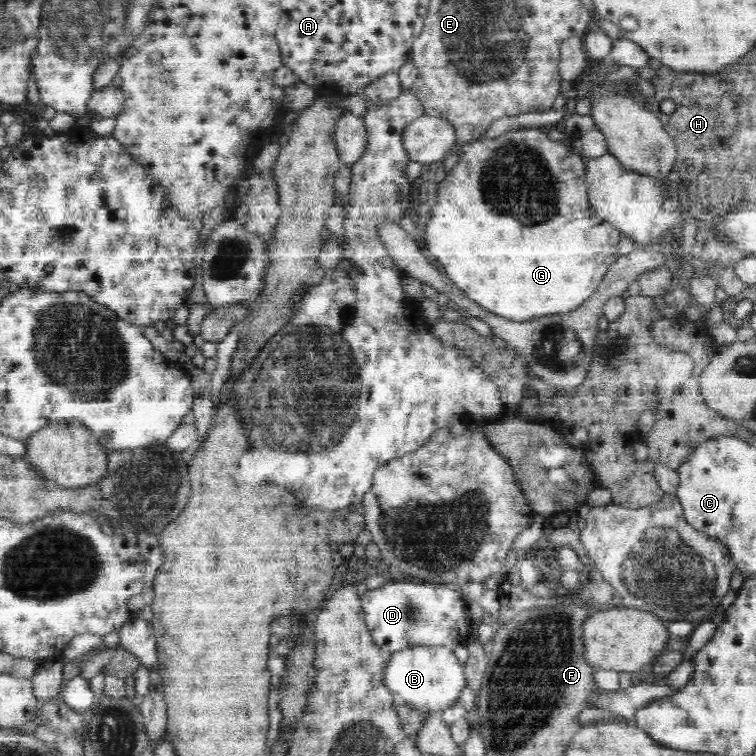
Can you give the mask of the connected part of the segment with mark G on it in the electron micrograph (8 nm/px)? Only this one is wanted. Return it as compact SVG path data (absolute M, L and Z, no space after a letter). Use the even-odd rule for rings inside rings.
M516 126L509 127L508 130L504 130L502 134L497 136L484 136L470 142L457 143L451 149L451 153L456 155L457 162L446 176L447 179L436 185L435 194L438 197L438 203L433 208L432 216L430 216L426 228L426 240L429 245L426 251L445 274L472 300L475 300L490 312L495 312L500 316L518 322L570 312L576 306L580 306L584 300L596 292L596 288L608 273L610 266L617 262L617 258L620 256L618 246L620 246L620 240L624 236L616 226L602 220L597 215L596 210L593 210L592 203L589 202L586 184L586 159L567 143L554 142L546 134L547 132L542 131L540 127ZM550 200L554 200L554 204L556 204L556 214L554 214L554 210L548 208Z

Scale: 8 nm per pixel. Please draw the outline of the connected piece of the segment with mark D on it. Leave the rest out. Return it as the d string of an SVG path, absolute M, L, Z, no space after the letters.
M390 580L380 588L368 589L359 599L372 640L389 656L421 646L447 646L454 650L474 637L468 618L466 622L462 620L462 616L466 616L462 612L464 604L452 584L440 586Z

